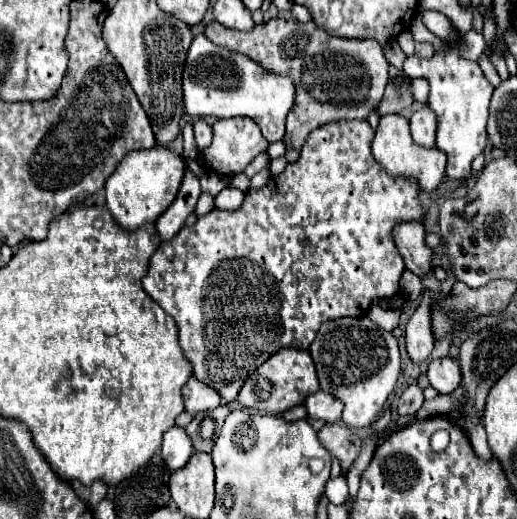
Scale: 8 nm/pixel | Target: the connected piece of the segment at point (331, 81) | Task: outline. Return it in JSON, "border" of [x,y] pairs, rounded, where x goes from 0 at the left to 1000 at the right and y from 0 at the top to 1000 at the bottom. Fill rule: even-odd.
{"border":[[[528,35],[482,62],[462,62],[408,42],[397,50],[397,69],[451,100],[489,112],[520,143],[567,150],[571,200],[555,227],[551,285],[582,289],[594,262],[636,235],[652,231],[710,231],[710,224],[737,200],[749,162],[749,119],[737,108],[737,89],[725,77],[675,77],[636,69],[605,42],[582,46],[574,39]]]}

